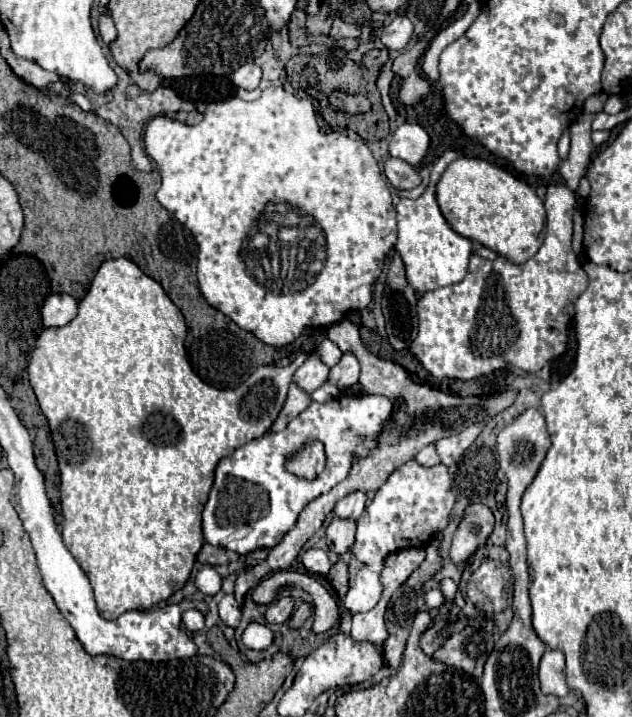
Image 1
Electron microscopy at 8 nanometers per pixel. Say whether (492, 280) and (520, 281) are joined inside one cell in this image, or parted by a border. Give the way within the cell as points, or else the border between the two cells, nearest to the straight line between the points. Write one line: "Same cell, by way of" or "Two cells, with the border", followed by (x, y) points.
Same cell, by way of (506, 283)

